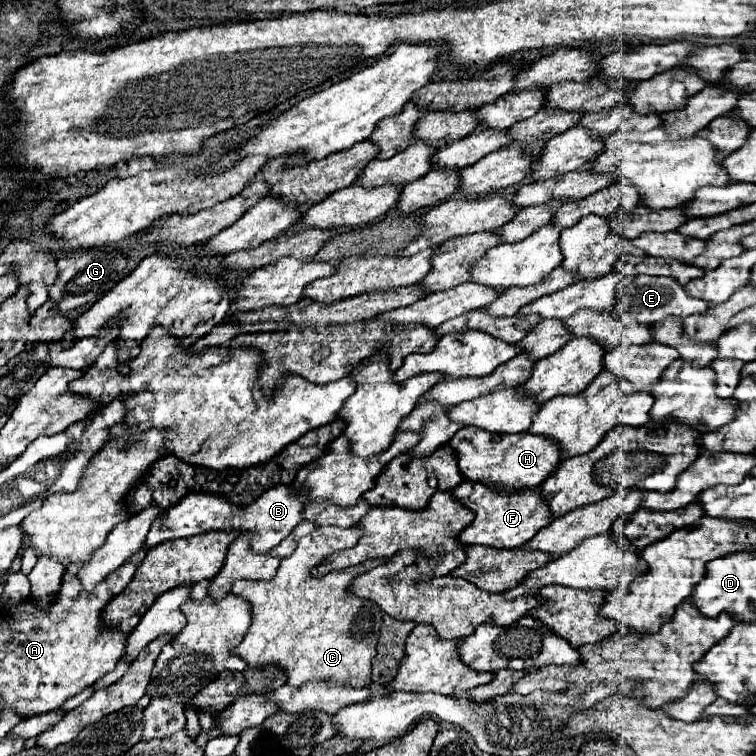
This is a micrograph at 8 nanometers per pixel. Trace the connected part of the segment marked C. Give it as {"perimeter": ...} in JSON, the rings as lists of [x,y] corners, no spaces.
{"perimeter":[[[318,526],[298,542],[298,548],[288,558],[280,562],[274,578],[234,582],[230,592],[242,596],[252,606],[250,630],[240,646],[234,648],[234,654],[244,658],[250,666],[280,666],[288,676],[288,684],[294,688],[306,680],[350,682],[352,686],[370,684],[370,666],[376,654],[384,612],[376,602],[356,596],[350,586],[354,578],[388,562],[388,558],[366,560],[326,576],[312,574],[312,568],[332,552],[356,546],[360,536],[360,526]]]}

